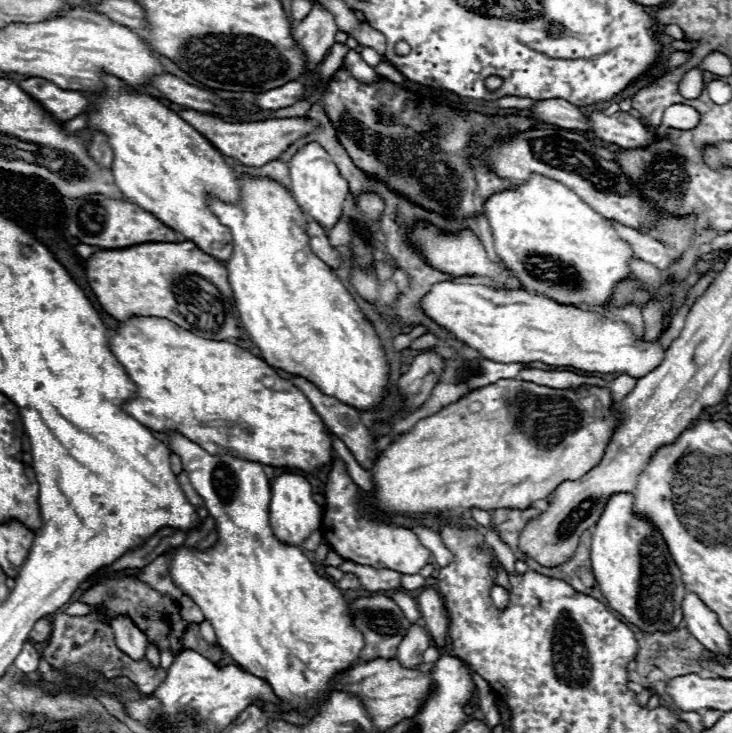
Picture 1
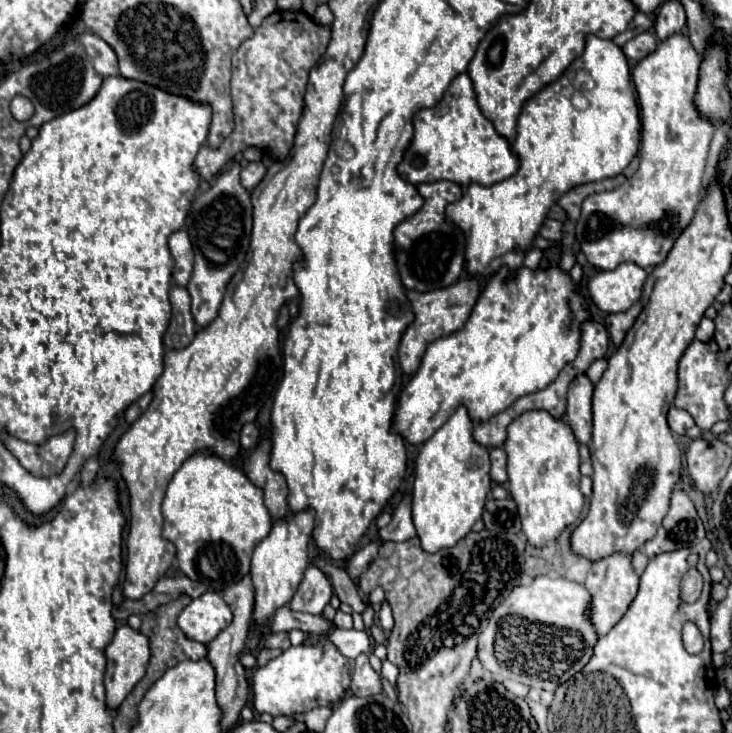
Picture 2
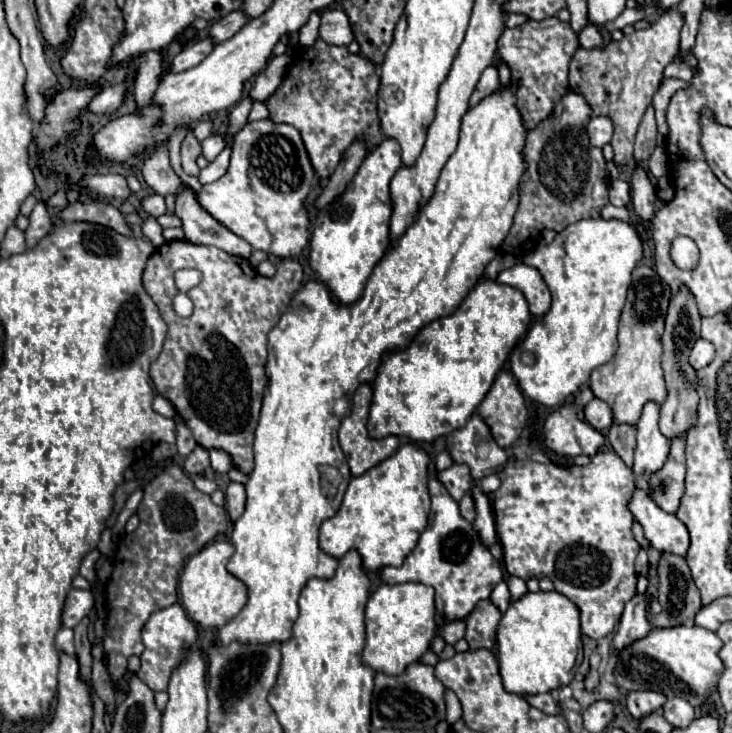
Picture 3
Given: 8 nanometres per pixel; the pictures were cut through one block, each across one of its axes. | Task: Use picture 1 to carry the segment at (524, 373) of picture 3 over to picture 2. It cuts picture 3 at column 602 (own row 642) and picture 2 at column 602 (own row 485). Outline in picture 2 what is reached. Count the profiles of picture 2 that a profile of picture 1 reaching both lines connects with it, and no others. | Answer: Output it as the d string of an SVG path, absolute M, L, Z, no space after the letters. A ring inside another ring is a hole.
M672 34L666 40L658 40L656 50L644 56L632 70L632 80L638 92L638 104L642 114L640 166L638 172L622 186L590 194L582 204L582 216L576 222L576 242L592 266L600 270L614 270L616 266L632 260L642 268L654 268L664 262L676 238L692 222L696 206L700 204L700 186L708 146L716 128L714 122L704 118L694 104L700 64L702 56L692 48L690 38L686 34Z

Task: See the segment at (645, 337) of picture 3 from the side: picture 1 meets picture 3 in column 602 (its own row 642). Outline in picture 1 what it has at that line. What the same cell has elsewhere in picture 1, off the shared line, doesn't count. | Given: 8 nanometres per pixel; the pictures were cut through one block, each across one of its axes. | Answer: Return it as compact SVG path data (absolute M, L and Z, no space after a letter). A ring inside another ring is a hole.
M362 596L356 598L348 604L348 616L352 618L354 626L364 634L364 650L360 652L358 662L370 662L374 658L394 658L398 652L398 644L402 642L404 634L408 632L408 628L412 626L406 618L404 612L400 610L400 606L386 596Z

